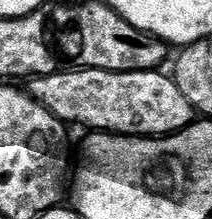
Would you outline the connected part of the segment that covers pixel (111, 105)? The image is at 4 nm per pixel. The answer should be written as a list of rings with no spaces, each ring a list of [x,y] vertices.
[[[95,68],[63,70],[47,76],[36,76],[29,81],[32,99],[40,102],[67,126],[83,124],[86,130],[109,132],[120,136],[161,138],[182,132],[195,123],[192,102],[184,98],[173,75],[165,71],[109,72]]]

